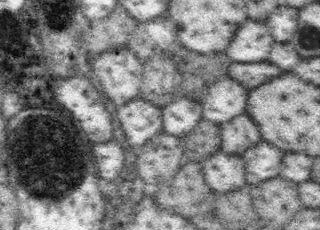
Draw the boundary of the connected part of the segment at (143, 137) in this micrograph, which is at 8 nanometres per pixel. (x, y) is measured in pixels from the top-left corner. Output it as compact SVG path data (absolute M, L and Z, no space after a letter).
M135 99L117 109L117 117L125 131L127 141L137 147L149 141L155 133L161 133L161 109L147 101Z

